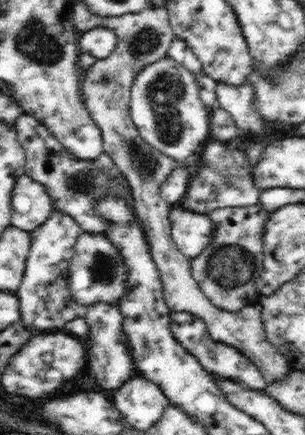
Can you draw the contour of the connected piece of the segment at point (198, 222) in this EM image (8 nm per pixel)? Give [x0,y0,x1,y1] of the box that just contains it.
[168,205,213,258]

